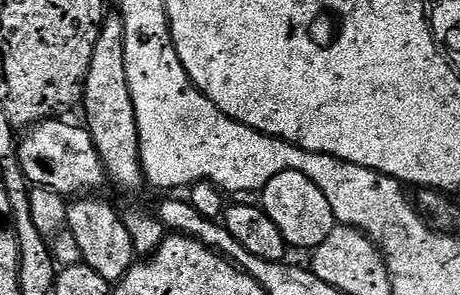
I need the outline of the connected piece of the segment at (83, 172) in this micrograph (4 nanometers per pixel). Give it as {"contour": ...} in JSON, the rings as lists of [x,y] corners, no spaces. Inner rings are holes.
{"contour":[[[49,118],[41,120],[37,124],[31,125],[28,134],[21,137],[17,145],[17,156],[19,164],[22,166],[23,174],[27,178],[29,185],[41,188],[51,193],[70,194],[92,194],[95,188],[100,188],[106,184],[106,177],[102,161],[99,160],[98,150],[95,149],[91,134],[84,126],[79,128],[68,122],[60,120],[62,118]]]}

